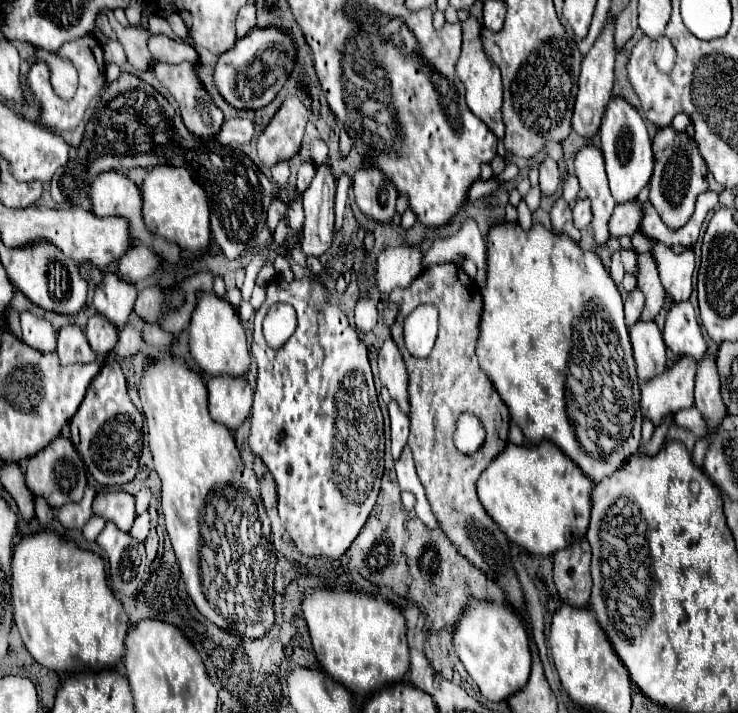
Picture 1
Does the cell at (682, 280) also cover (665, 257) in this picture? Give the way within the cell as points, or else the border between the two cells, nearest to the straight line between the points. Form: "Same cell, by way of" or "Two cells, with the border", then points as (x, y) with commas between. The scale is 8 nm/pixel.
Same cell, by way of (671, 269)

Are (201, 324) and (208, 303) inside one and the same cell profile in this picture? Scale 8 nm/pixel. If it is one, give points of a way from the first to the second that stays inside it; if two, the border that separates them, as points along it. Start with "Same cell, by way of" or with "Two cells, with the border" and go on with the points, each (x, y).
Same cell, by way of (205, 314)

